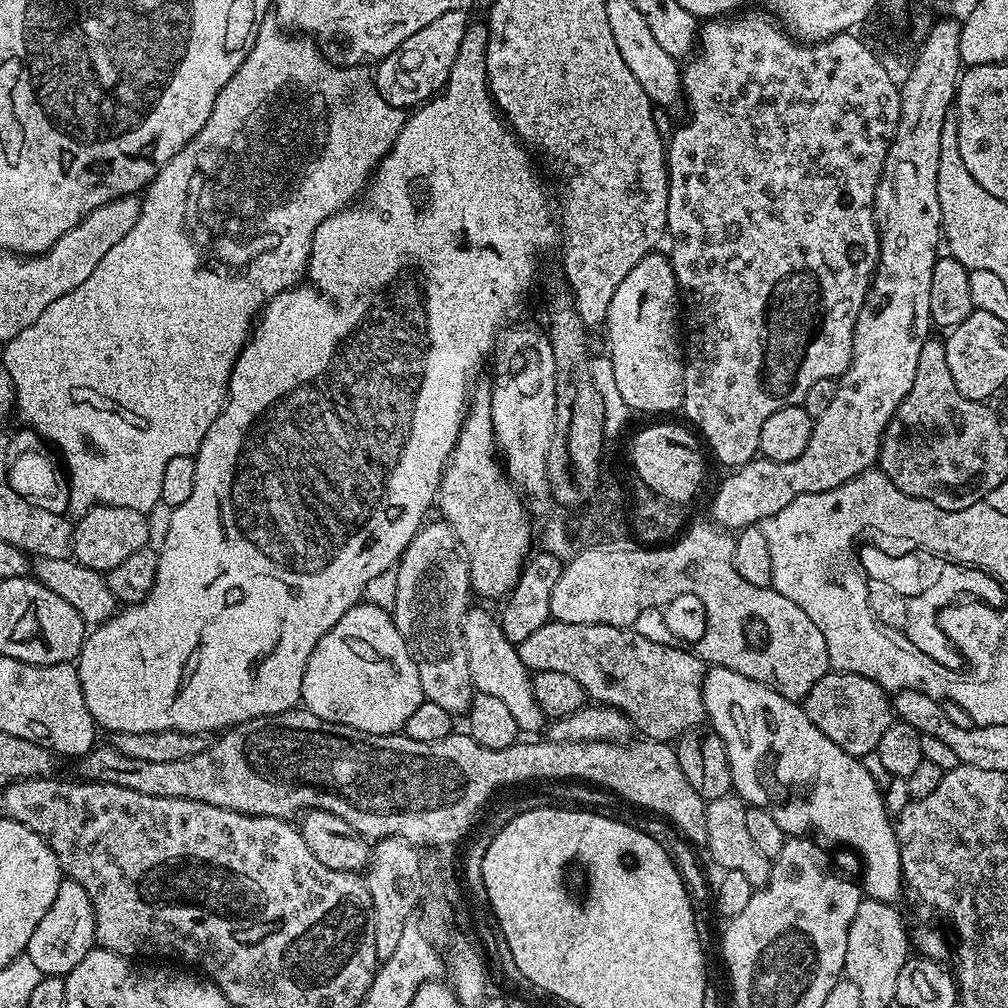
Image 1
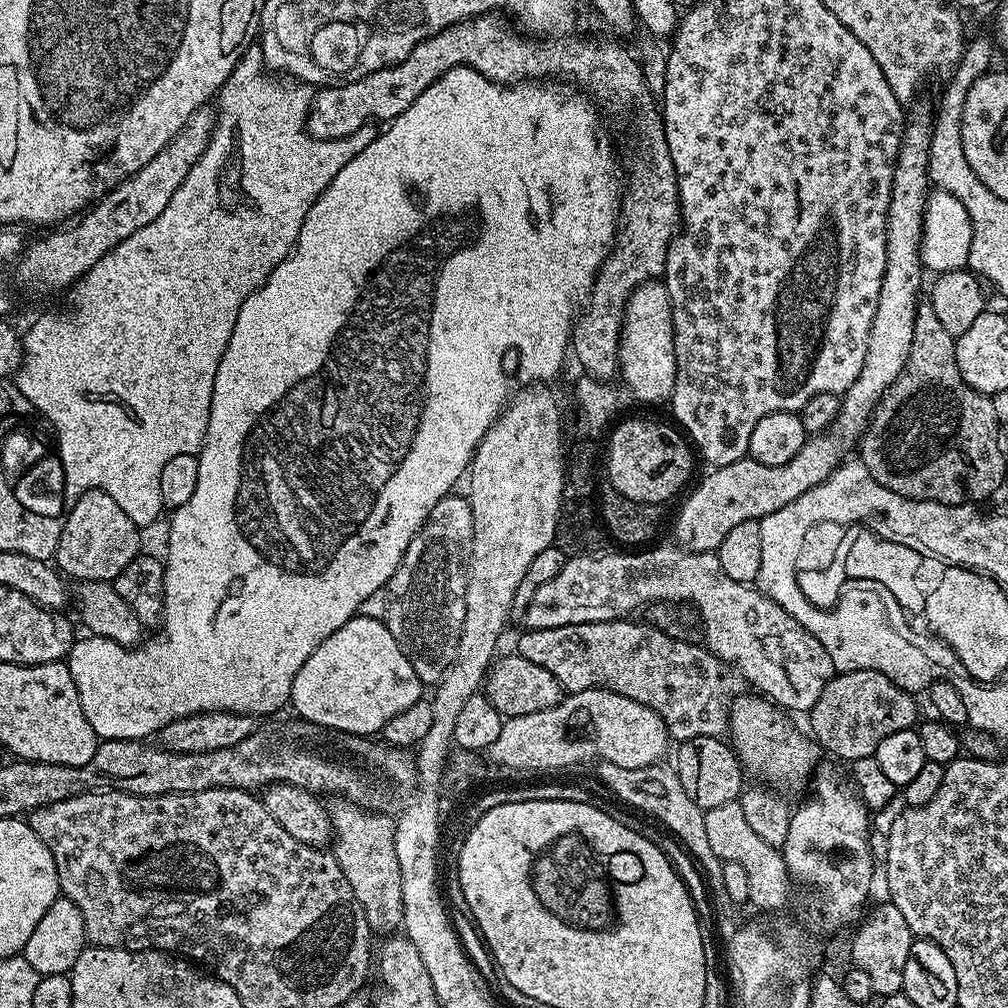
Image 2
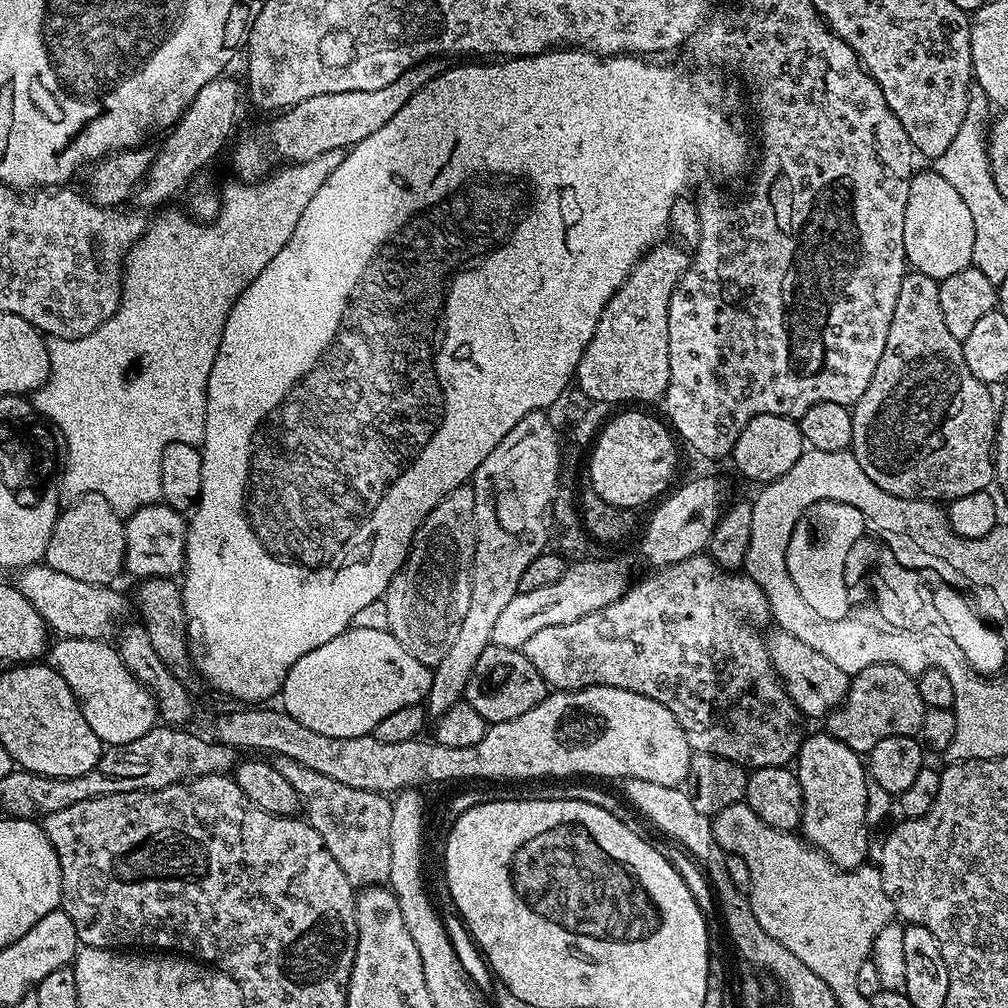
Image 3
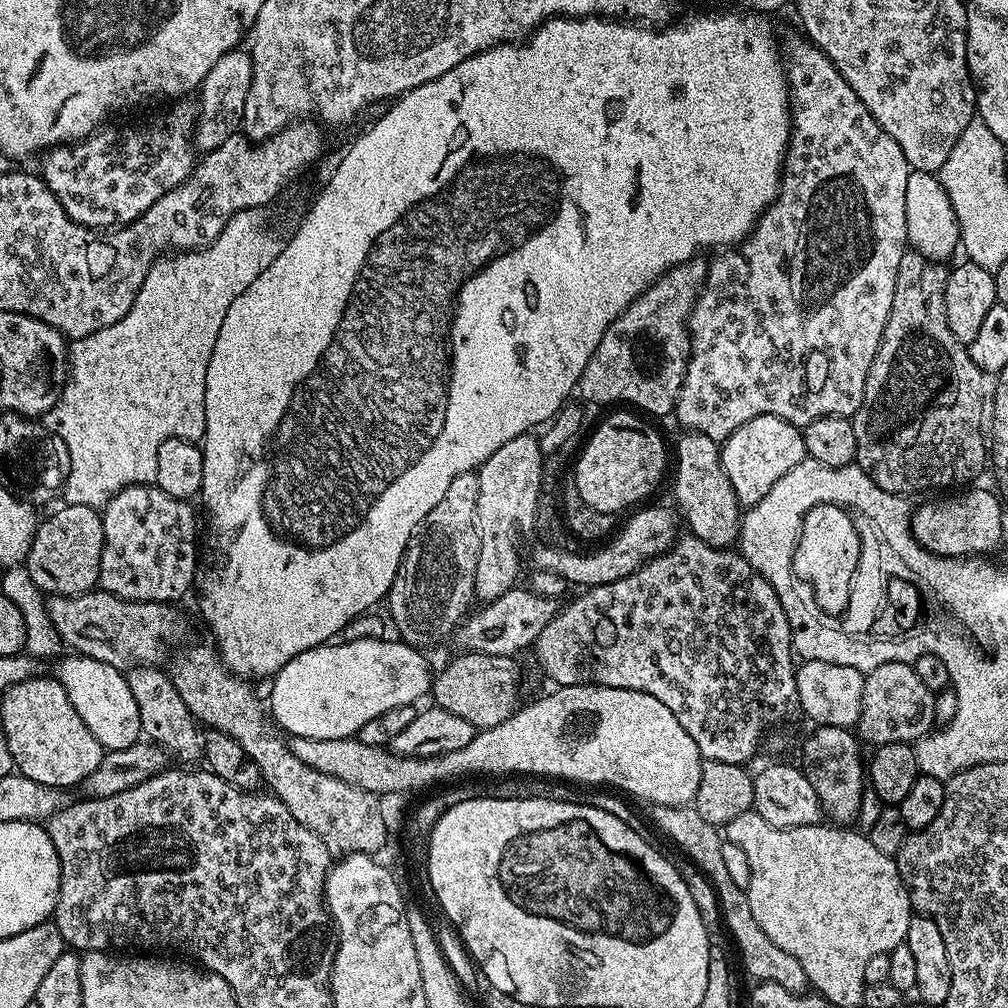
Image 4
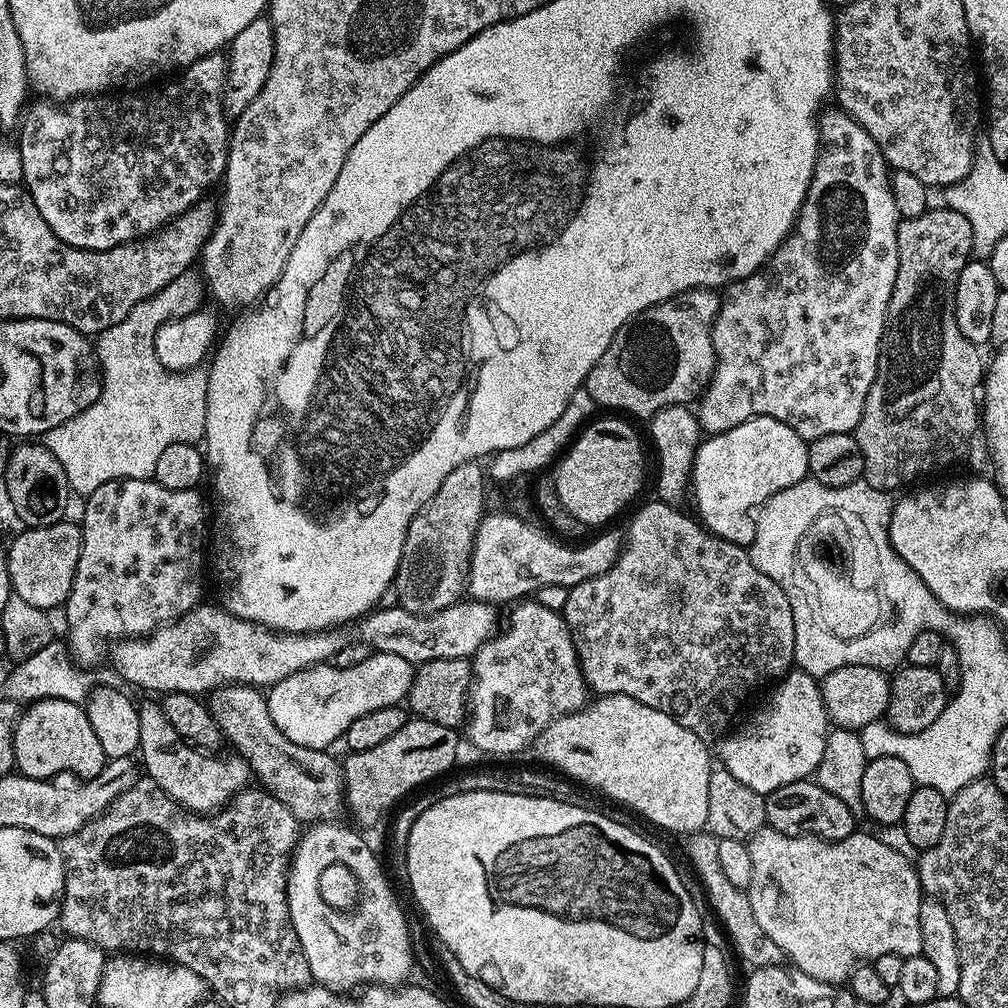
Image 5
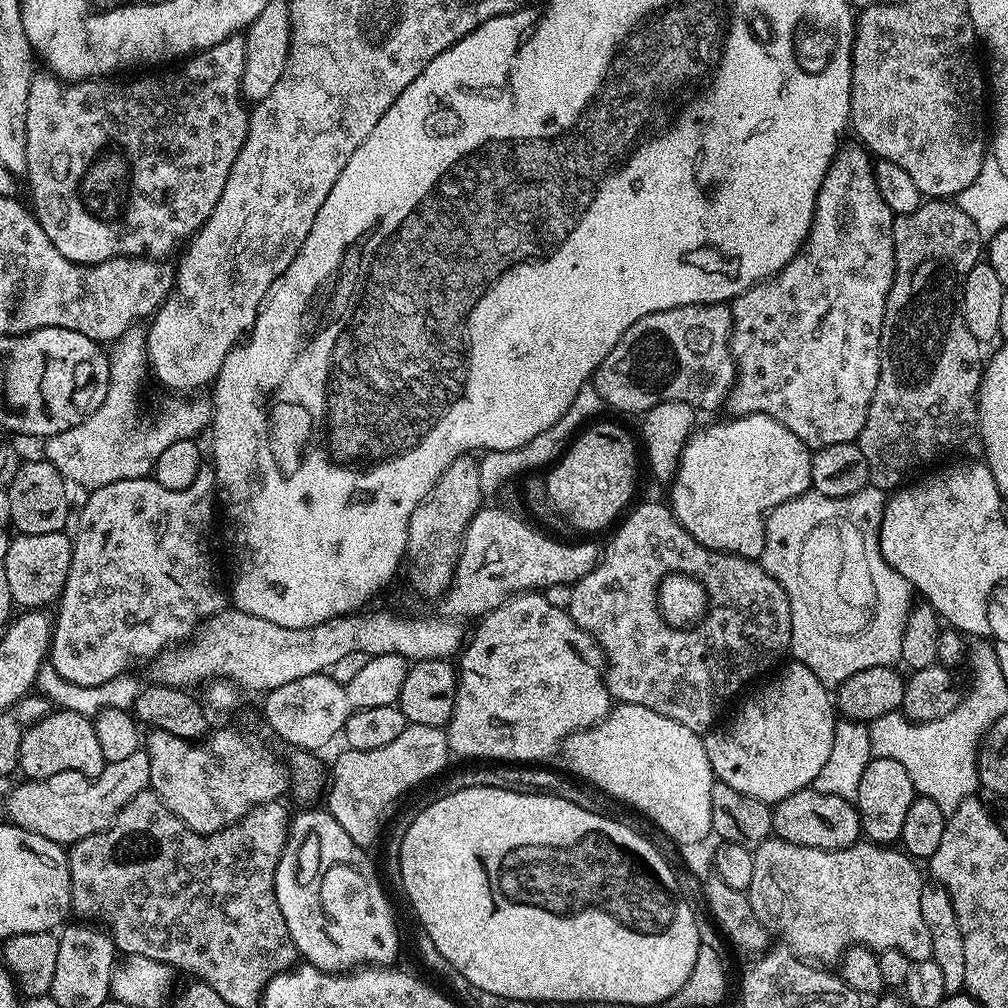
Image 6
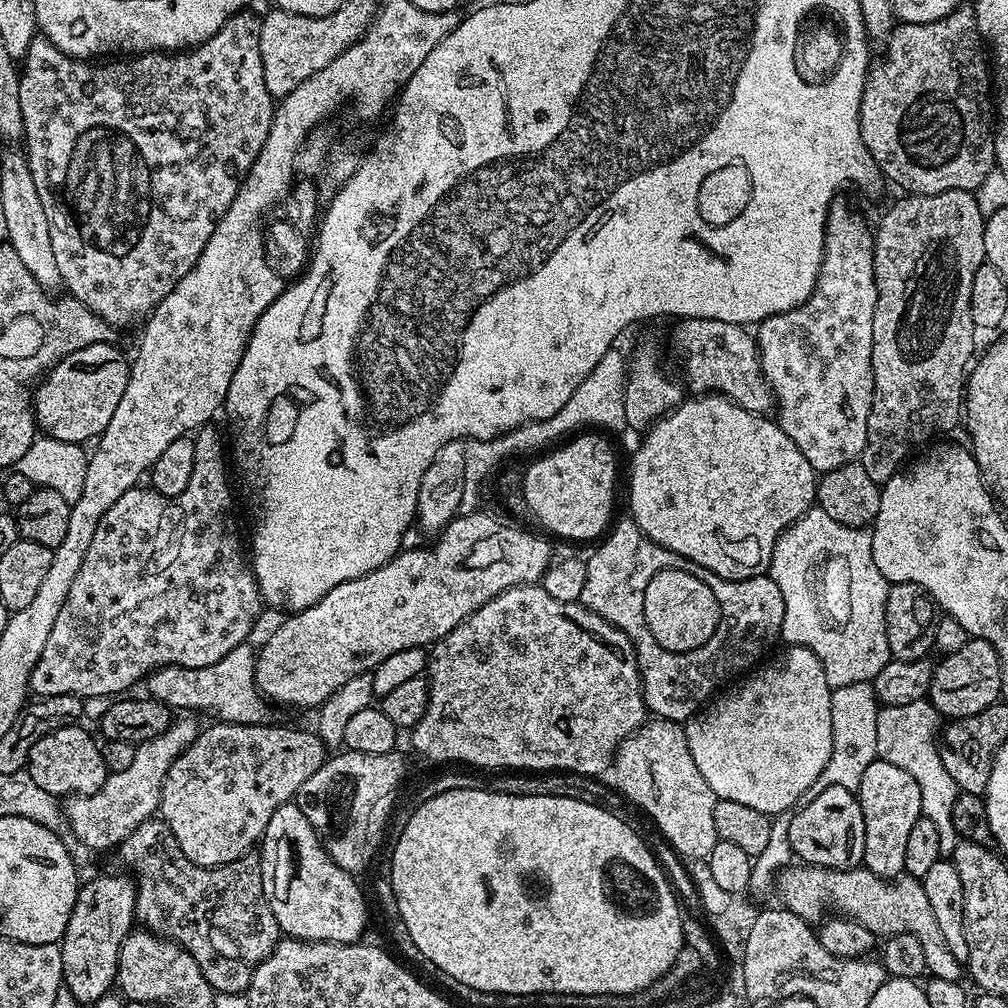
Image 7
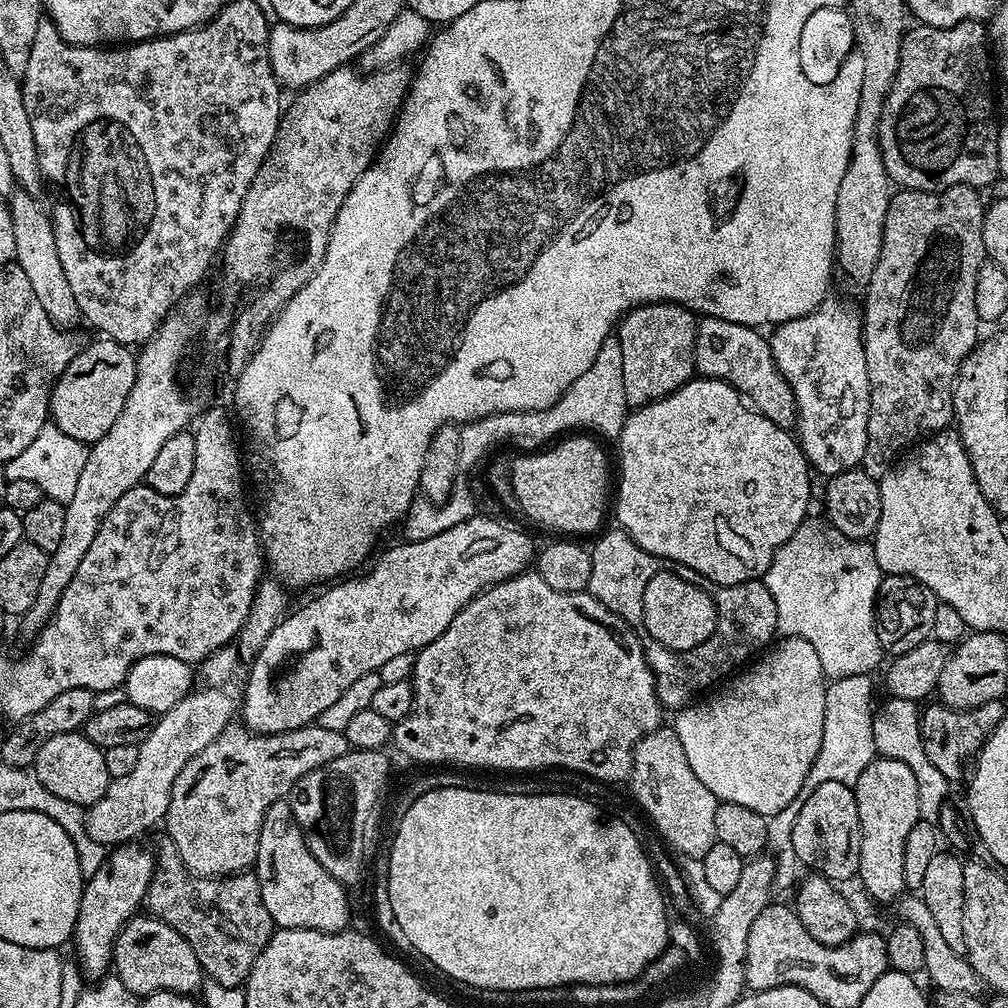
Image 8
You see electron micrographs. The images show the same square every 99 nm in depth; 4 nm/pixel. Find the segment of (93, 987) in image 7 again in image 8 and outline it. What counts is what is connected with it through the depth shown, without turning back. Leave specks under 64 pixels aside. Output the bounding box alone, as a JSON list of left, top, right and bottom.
[74,842,157,978]

